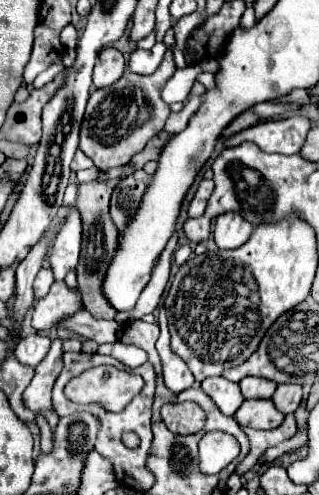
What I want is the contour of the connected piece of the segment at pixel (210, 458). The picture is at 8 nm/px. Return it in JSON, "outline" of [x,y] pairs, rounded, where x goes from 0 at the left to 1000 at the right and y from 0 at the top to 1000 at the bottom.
{"outline":[[[665,871],[633,883],[621,895],[621,943],[639,960],[671,960],[696,952],[721,931],[734,931],[752,915],[746,891],[727,879],[696,871]]]}

